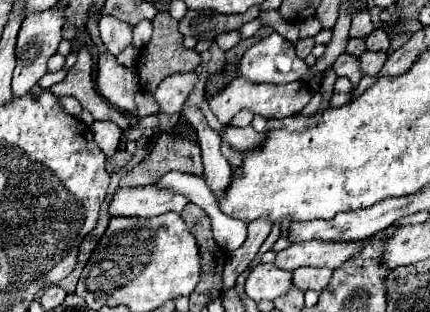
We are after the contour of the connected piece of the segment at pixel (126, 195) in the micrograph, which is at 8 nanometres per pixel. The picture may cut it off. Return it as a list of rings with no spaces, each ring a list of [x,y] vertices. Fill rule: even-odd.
[[[137,186],[137,188],[119,188],[111,200],[111,216],[133,216],[133,218],[151,218],[165,212],[181,212],[187,206],[183,194],[163,190],[161,186]]]

